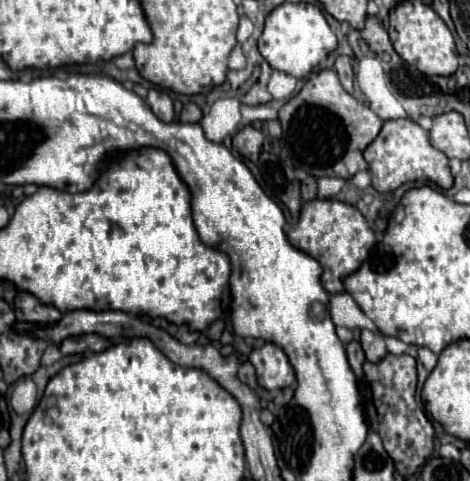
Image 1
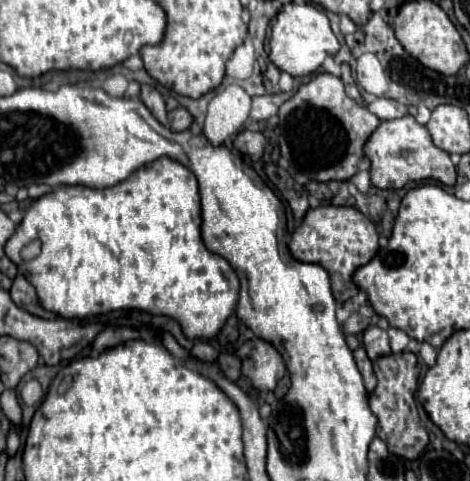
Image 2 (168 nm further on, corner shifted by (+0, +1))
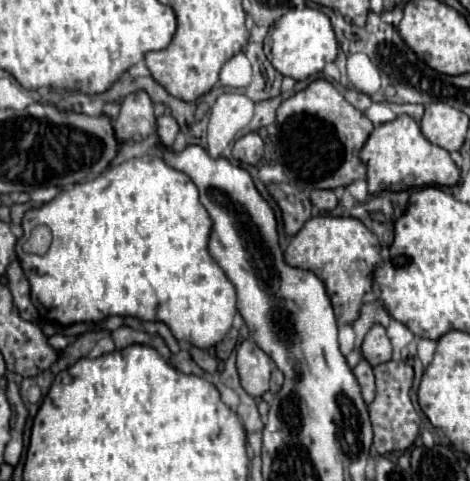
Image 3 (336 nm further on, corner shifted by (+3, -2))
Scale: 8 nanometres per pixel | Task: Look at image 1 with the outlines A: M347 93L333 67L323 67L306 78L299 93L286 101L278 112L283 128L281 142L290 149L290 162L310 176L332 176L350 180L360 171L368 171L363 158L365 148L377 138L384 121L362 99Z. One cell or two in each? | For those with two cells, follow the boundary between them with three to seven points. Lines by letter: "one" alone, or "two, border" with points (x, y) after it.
A: one

